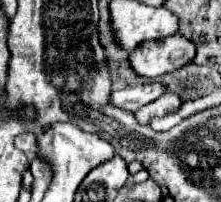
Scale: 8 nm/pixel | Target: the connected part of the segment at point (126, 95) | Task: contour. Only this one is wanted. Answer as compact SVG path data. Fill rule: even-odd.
M151 82L151 84L125 88L125 90L113 90L109 98L111 98L113 106L129 110L129 112L135 112L137 108L141 108L141 104L153 102L163 92L165 92L165 88L159 82Z

